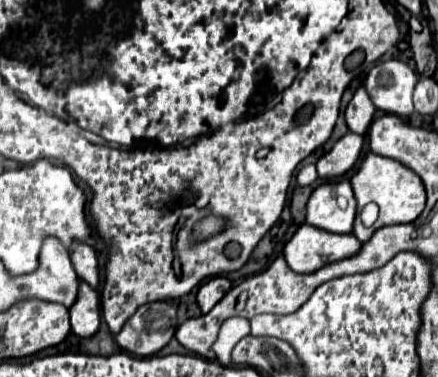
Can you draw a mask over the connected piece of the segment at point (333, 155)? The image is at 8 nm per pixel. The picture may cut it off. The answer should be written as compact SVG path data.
M347 132L341 140L335 142L335 146L319 158L317 162L317 174L325 180L333 180L343 176L347 170L351 170L361 154L363 148L363 136L355 132Z

